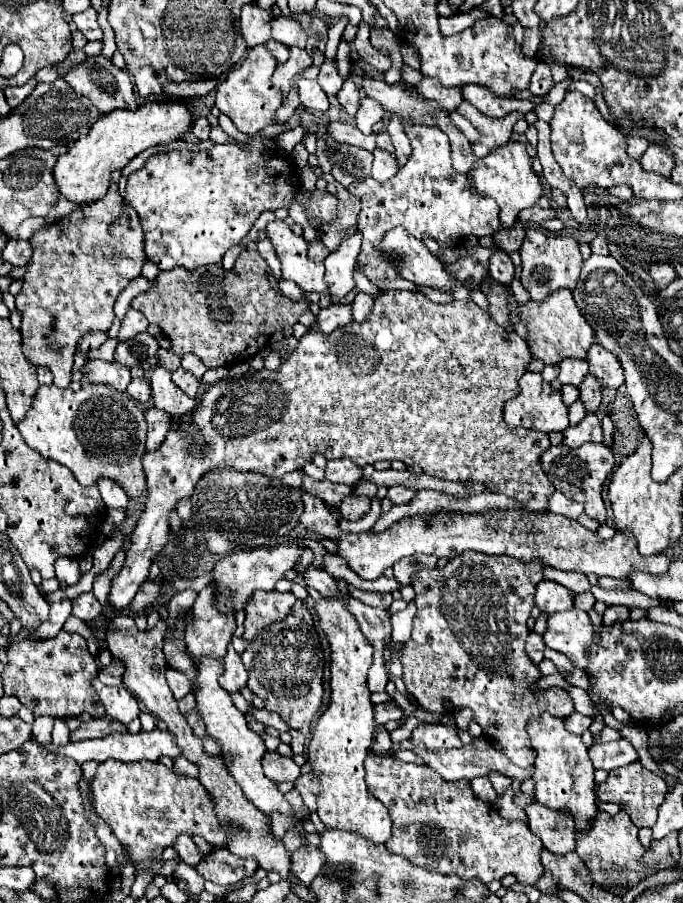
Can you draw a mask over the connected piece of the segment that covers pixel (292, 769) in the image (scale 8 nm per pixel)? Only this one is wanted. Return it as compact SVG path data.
M277 752L265 754L265 776L273 778L275 782L295 782L299 778L299 766L293 762L293 758L283 758Z

